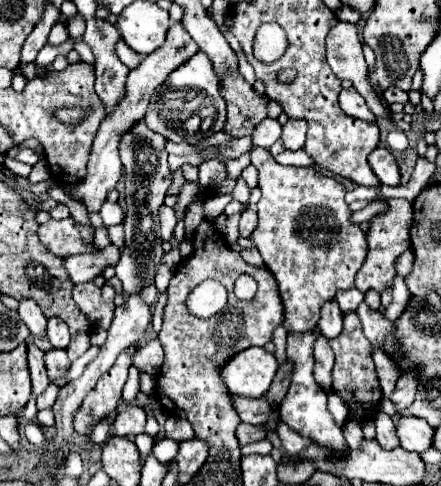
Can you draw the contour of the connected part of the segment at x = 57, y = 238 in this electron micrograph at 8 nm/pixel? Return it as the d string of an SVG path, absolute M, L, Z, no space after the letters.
M72 218L48 220L46 224L40 224L38 238L49 251L61 258L85 252L92 254L100 250L96 244L86 244L82 240L80 232L72 224Z

